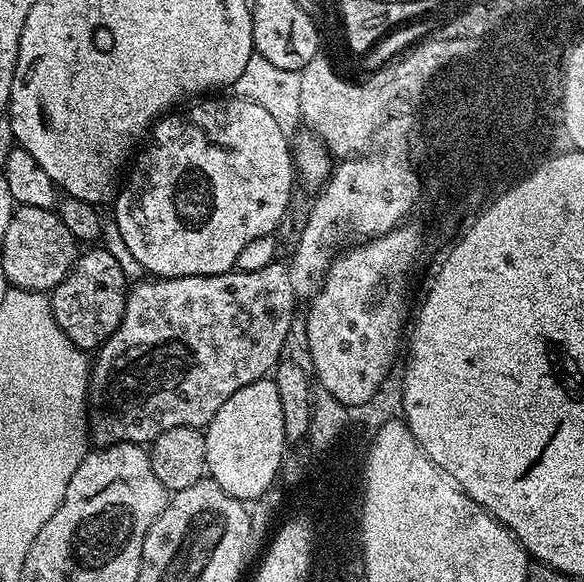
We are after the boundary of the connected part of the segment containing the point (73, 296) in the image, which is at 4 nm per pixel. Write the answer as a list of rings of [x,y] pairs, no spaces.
[[[96,245],[93,251],[85,255],[83,252],[69,269],[68,276],[52,288],[52,312],[66,337],[70,337],[76,347],[89,353],[95,352],[118,329],[126,309],[129,286],[130,280],[122,265],[118,265],[103,246]]]

